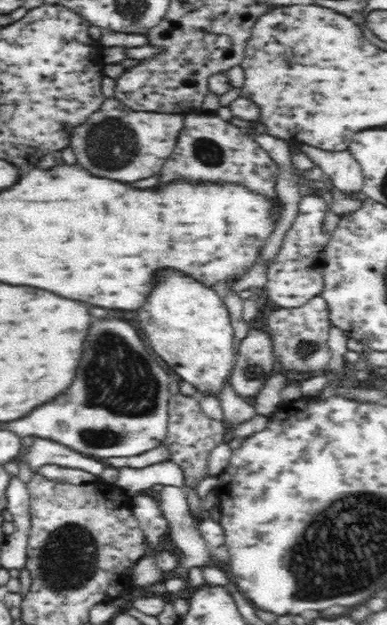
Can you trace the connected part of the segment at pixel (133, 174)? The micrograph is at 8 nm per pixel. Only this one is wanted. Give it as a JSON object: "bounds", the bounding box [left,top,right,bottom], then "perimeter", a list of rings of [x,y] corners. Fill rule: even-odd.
{"bounds":[70,98,188,183],"perimeter":[[[107,98],[103,106],[92,117],[79,125],[72,131],[70,146],[78,159],[78,165],[88,169],[96,177],[106,177],[112,181],[122,181],[122,183],[132,183],[140,179],[148,179],[152,175],[159,173],[159,169],[164,167],[168,157],[175,150],[176,143],[179,142],[181,132],[184,129],[184,119],[188,114],[164,114],[130,110],[118,98]]]}

